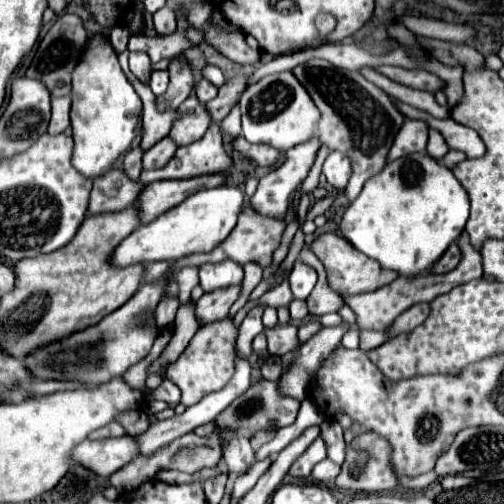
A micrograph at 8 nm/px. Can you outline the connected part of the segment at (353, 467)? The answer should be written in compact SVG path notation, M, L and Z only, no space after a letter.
M360 432L346 446L346 460L342 462L340 474L334 478L334 484L354 492L384 492L400 486L398 474L392 468L392 448L390 444L374 432Z

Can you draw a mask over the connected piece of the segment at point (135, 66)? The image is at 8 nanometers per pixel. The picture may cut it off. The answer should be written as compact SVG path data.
M130 52L130 70L142 84L148 84L150 68L152 68L152 62L146 56L146 52Z

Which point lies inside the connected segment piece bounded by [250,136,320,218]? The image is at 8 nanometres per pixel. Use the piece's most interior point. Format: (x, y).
(272, 198)

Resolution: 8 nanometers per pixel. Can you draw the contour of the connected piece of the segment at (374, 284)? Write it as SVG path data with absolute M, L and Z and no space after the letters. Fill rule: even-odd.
M322 234L318 236L312 244L310 250L318 256L318 260L324 264L326 268L326 276L328 276L328 286L340 294L340 296L352 296L352 294L360 294L360 292L370 292L376 290L380 286L390 284L392 280L400 278L398 272L394 270L386 270L382 268L376 260L370 260L366 254L358 252L346 238L336 236L336 234Z

